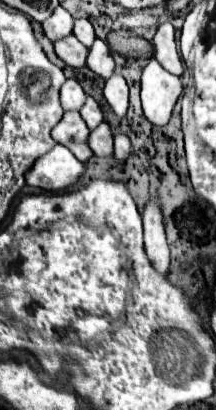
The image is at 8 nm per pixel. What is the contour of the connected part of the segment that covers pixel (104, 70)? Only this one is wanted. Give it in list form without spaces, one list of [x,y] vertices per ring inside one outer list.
[[[95,38],[93,46],[89,48],[89,54],[87,54],[87,66],[101,78],[109,78],[113,74],[113,68],[115,68],[115,62],[113,62],[113,56],[111,56],[111,50],[109,46]]]

